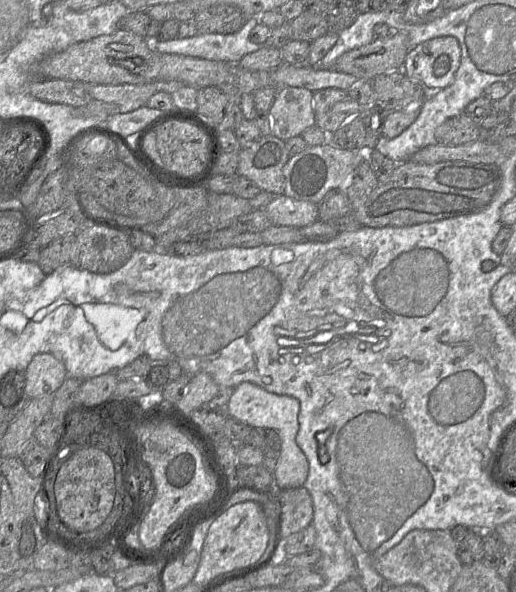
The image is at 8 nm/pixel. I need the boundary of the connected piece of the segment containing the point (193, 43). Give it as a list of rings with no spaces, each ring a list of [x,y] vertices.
[[[259,17],[251,19],[233,34],[196,34],[190,38],[175,38],[168,41],[151,41],[158,53],[176,54],[194,58],[239,63],[247,54],[260,49],[249,39],[251,30],[259,23]]]

